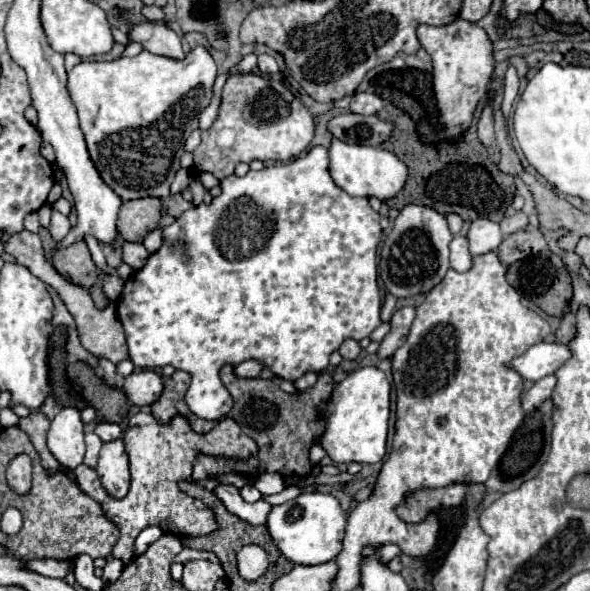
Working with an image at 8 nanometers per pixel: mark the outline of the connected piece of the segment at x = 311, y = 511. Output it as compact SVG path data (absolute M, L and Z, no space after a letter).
M323 492L301 494L281 506L273 506L267 518L267 528L273 542L293 564L323 564L333 560L343 548L345 524L347 520L339 500Z

